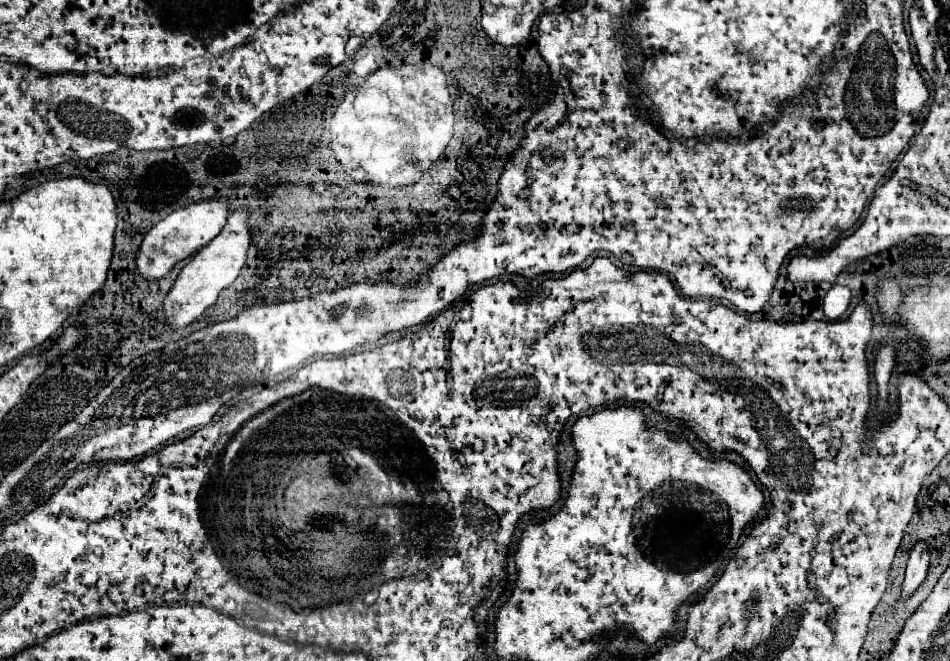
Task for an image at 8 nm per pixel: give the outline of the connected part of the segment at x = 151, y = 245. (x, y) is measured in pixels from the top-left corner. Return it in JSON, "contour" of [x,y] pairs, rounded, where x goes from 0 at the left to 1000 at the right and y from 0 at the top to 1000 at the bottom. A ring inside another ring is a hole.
{"contour":[[[212,304],[199,313],[191,313],[167,334],[151,362],[144,380],[144,410],[151,425],[165,425],[174,419],[188,395],[201,389],[207,377],[218,371],[224,359],[228,359],[239,334],[239,307],[237,304]]]}

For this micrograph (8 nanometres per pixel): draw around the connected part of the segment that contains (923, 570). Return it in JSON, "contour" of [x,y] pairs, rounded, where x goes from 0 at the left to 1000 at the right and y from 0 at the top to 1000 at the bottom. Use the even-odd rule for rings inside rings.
{"contour":[[[965,821],[959,834],[957,852],[955,852],[955,867],[953,867],[953,879],[948,888],[948,906],[955,909],[965,888],[974,879],[976,873],[976,858],[978,858],[978,831],[976,821]]]}

